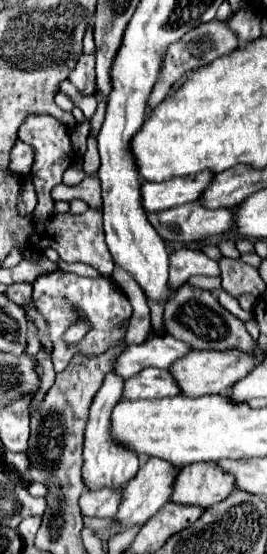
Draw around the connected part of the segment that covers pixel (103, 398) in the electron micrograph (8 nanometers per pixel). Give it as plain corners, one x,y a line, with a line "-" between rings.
112,373
106,375
104,385
100,387
90,407
90,419
86,427
86,439
84,439
84,465
82,465
82,481
90,491
104,489
104,487
120,489
138,473
138,455
124,451
124,447
116,447
116,443
108,439
108,419
110,419
112,407
122,399
122,387
124,387
124,379

